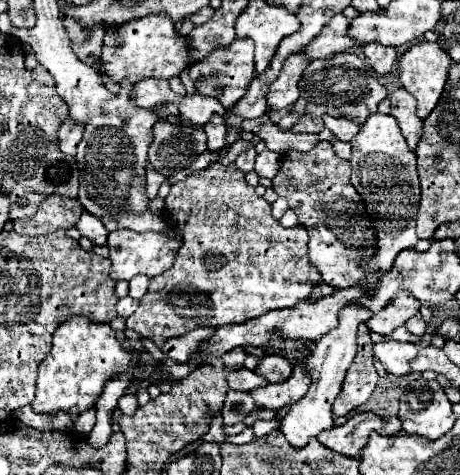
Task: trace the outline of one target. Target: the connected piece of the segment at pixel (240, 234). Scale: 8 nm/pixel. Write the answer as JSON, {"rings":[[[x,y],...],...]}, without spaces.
{"rings":[[[212,163],[208,169],[172,183],[170,195],[166,197],[166,213],[172,217],[172,225],[182,231],[184,243],[178,251],[178,259],[168,271],[150,279],[148,293],[140,299],[140,307],[126,319],[128,329],[138,331],[160,349],[168,339],[180,337],[196,327],[246,323],[272,309],[294,307],[298,301],[308,299],[314,283],[320,281],[316,267],[308,263],[306,229],[300,225],[292,229],[280,227],[280,223],[270,217],[270,205],[254,193],[254,187],[246,183],[244,173],[238,171],[236,165],[224,167]]]}

